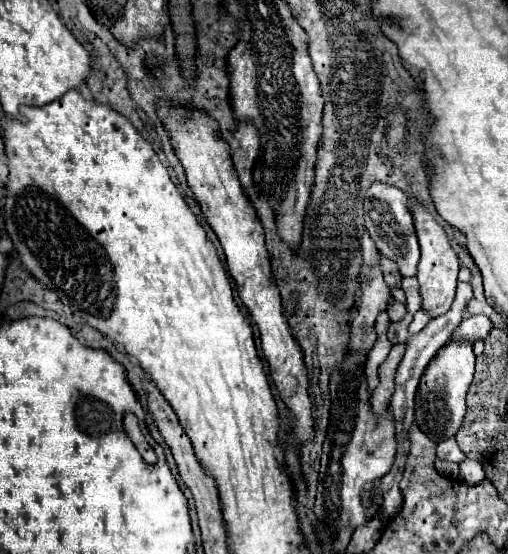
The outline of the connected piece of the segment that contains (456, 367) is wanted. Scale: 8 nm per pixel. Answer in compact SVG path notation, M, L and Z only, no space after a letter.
M450 340L428 364L416 392L416 422L434 442L452 438L464 420L464 398L474 374L474 352L470 342Z

